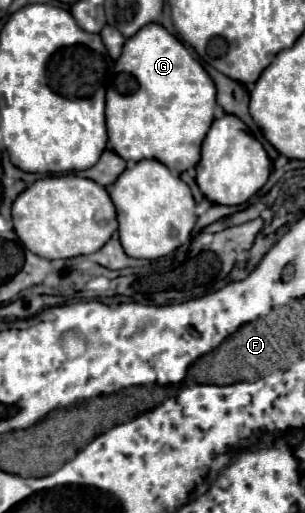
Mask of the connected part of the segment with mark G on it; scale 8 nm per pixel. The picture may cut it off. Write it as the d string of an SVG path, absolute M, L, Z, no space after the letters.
M149 23L125 41L123 53L115 63L115 83L106 92L105 120L109 149L125 161L157 159L175 173L183 173L197 165L201 143L213 123L216 108L216 88L197 59L185 49L185 45L173 37L163 25Z

